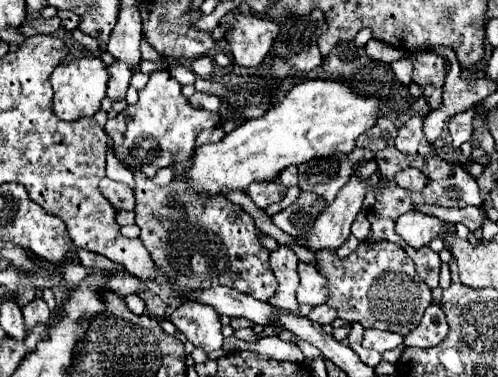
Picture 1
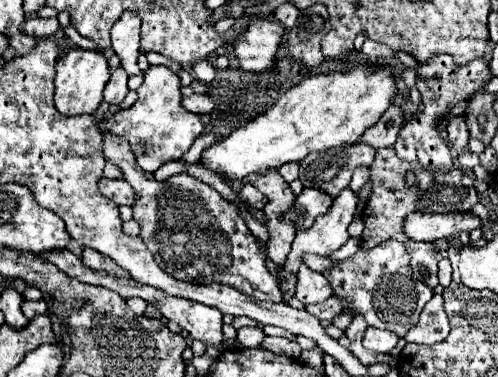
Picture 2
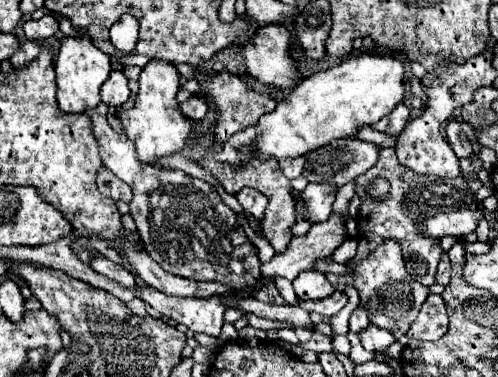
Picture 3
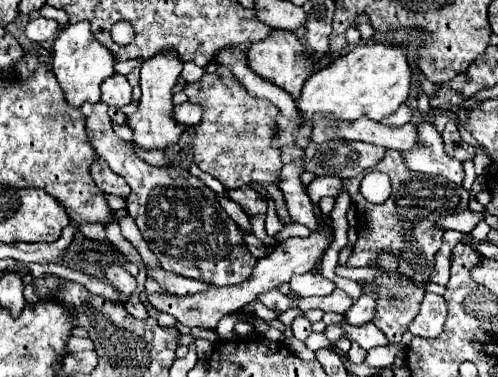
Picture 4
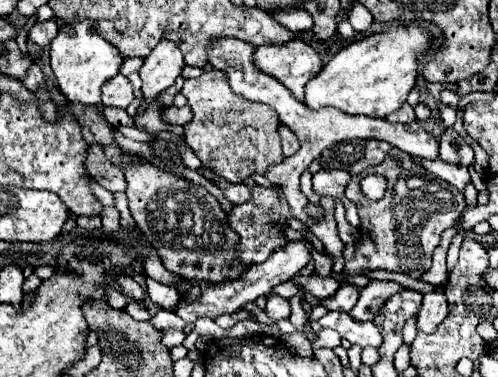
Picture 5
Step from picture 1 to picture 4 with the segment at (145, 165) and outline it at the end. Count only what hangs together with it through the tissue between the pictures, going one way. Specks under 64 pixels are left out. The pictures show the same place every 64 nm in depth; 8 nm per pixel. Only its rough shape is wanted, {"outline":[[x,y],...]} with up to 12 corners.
{"outline":[[174,52],[148,58],[142,96],[126,120],[144,150],[178,144],[186,126],[172,88],[182,62]]}

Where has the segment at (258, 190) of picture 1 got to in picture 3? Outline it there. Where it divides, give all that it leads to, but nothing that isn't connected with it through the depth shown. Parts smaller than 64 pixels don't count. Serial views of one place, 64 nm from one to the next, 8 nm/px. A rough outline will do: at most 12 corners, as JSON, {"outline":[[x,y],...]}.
{"outline":[[254,188],[236,194],[248,214],[262,220],[268,198]]}

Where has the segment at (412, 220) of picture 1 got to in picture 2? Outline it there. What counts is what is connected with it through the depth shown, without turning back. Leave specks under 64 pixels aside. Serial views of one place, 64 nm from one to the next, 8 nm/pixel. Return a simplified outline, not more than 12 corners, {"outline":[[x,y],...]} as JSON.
{"outline":[[412,212],[402,232],[414,242],[480,228],[471,212]]}

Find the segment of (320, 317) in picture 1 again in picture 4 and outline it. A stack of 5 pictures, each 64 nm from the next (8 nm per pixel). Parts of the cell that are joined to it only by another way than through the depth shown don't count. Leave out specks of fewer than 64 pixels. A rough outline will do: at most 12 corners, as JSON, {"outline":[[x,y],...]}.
{"outline":[[336,288],[322,298],[298,298],[302,312],[322,312],[344,314],[352,306],[344,290]]}

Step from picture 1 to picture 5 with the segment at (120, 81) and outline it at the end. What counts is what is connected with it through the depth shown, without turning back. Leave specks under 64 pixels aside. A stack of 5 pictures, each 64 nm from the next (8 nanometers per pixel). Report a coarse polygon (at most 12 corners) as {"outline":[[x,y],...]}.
{"outline":[[114,76],[102,88],[102,104],[126,108],[134,100],[126,76]]}

